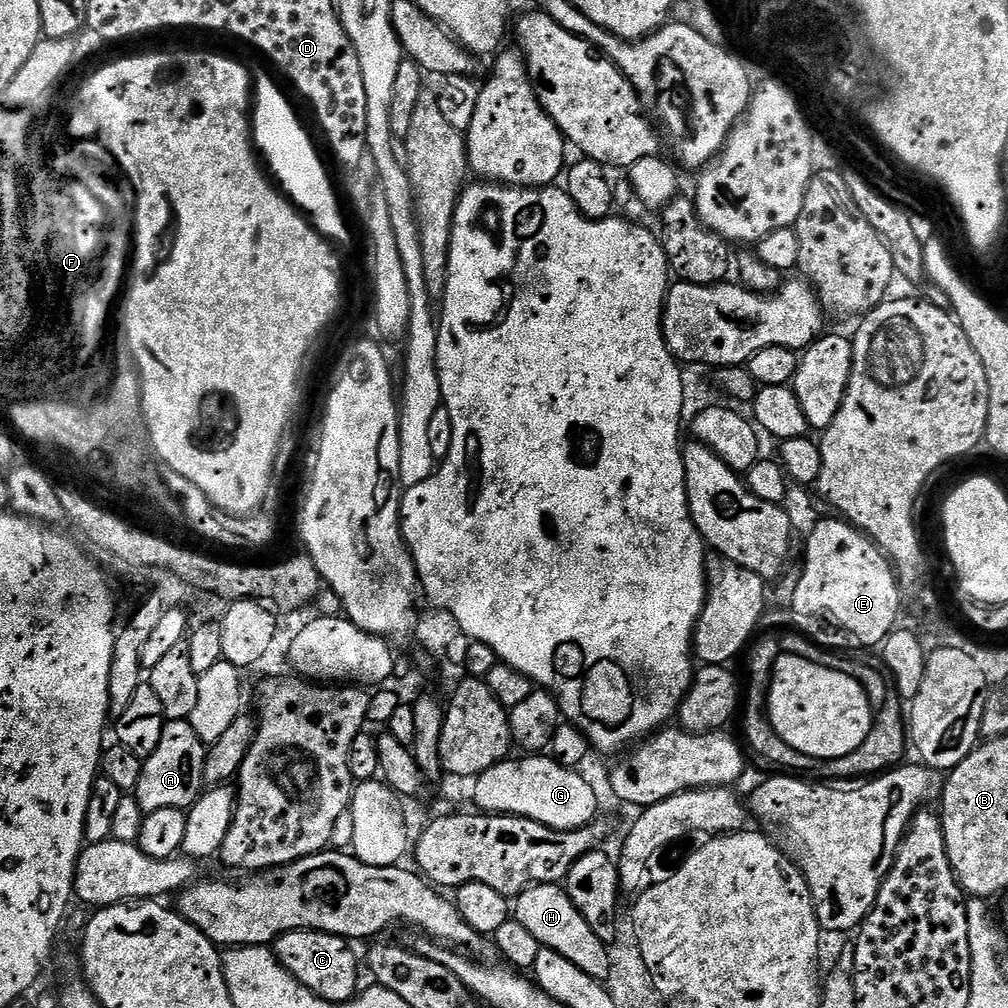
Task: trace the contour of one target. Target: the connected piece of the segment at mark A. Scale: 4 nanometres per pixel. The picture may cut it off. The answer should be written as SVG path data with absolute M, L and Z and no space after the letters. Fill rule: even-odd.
M170 720L162 730L162 742L158 742L158 750L150 754L144 761L142 778L138 778L135 798L147 814L154 810L178 808L188 810L199 799L204 782L204 757L206 746L194 734L188 720Z

